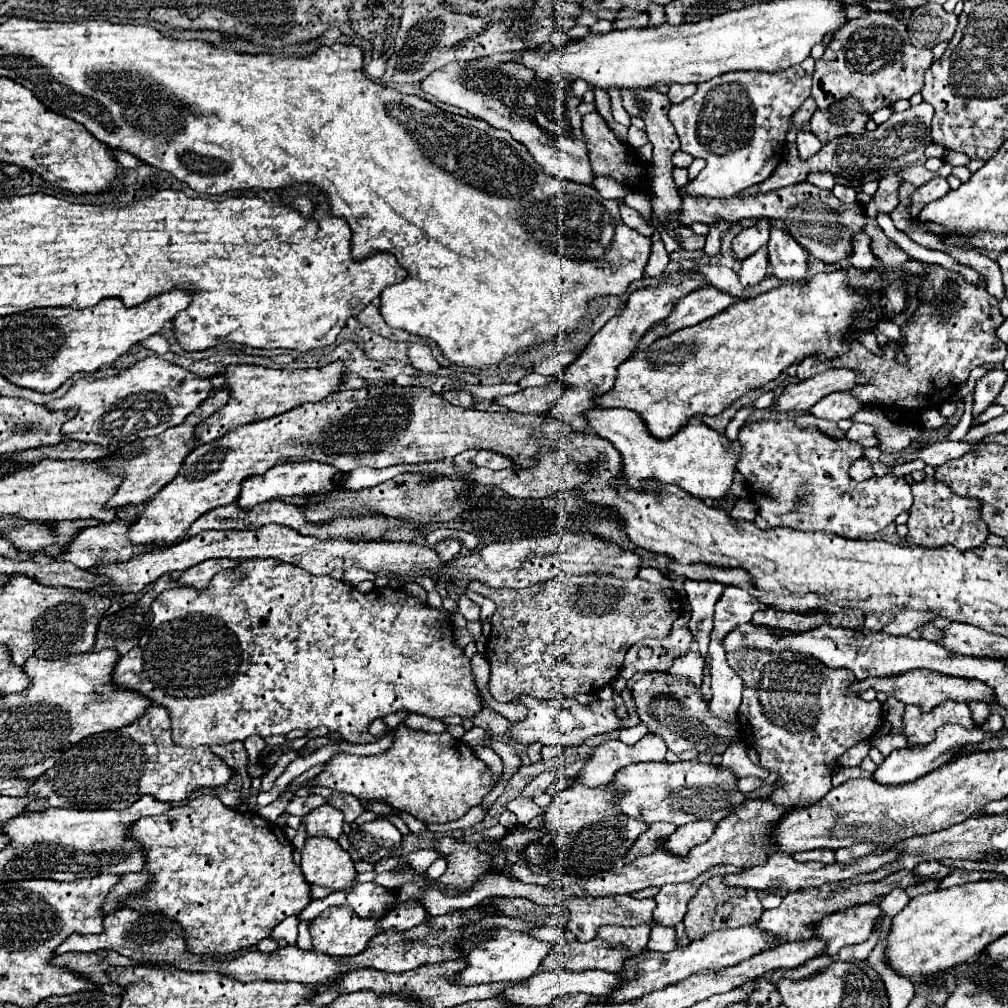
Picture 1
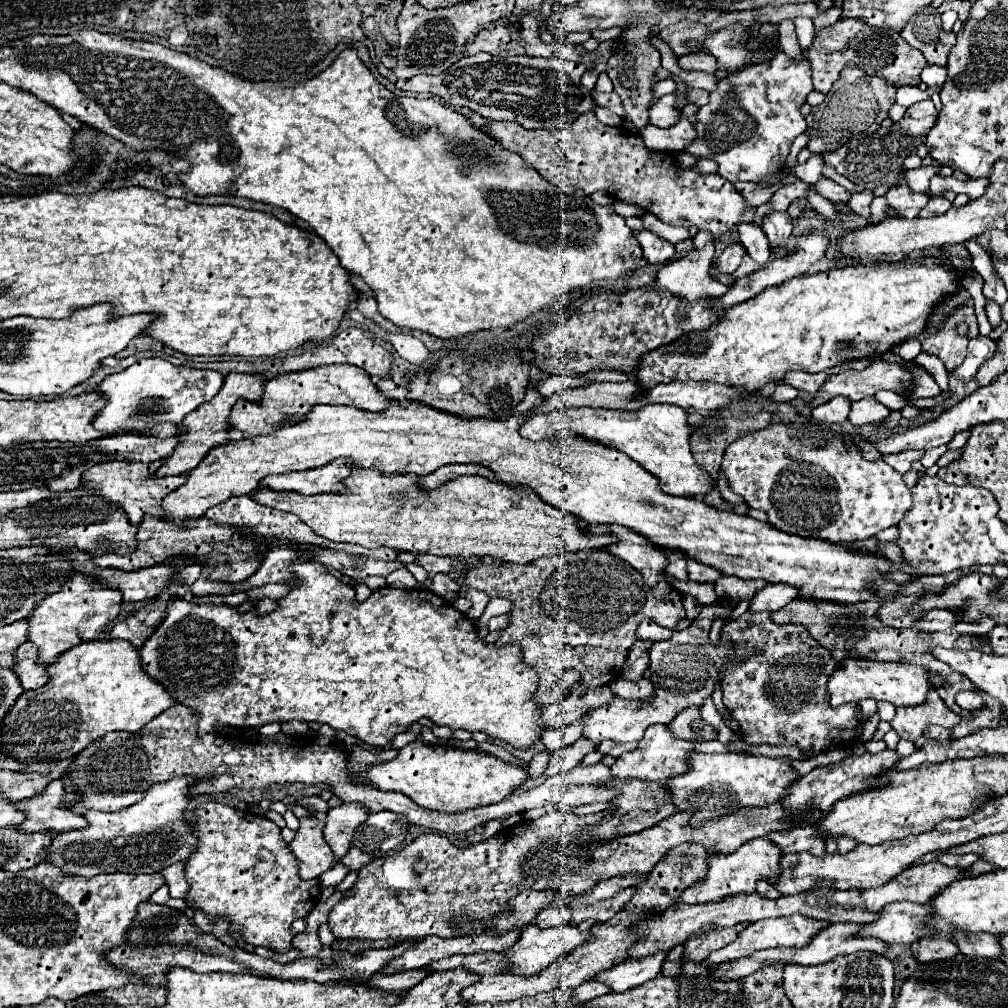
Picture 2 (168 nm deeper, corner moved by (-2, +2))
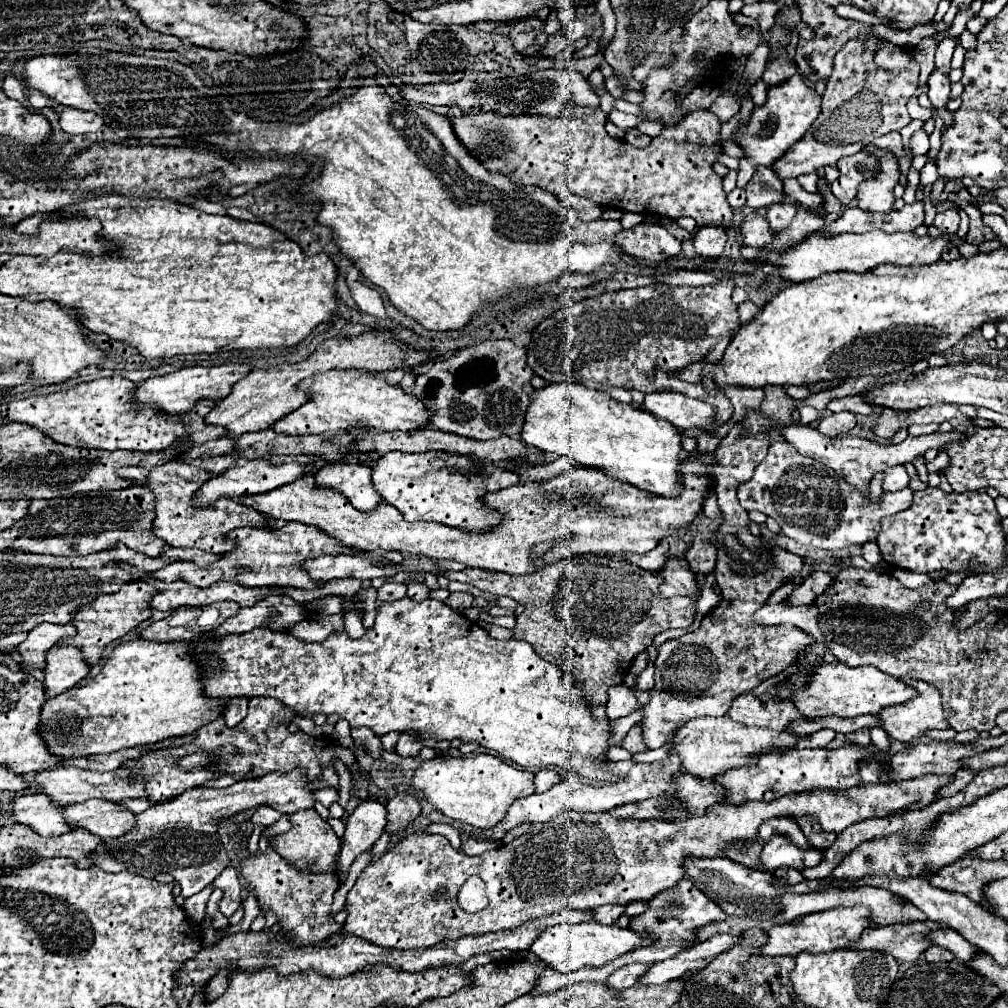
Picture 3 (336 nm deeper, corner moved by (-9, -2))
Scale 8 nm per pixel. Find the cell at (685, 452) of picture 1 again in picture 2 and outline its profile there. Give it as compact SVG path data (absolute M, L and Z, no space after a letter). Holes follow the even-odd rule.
M659 404L659 408L643 406L635 412L605 410L605 408L567 408L565 418L561 412L551 412L551 414L529 412L525 424L519 428L519 434L527 440L537 442L537 440L561 436L563 430L599 442L603 446L615 448L619 452L625 452L649 474L657 476L661 490L669 496L707 494L713 488L713 482L707 476L707 472L703 472L691 456L689 450L691 428L687 428L687 412L683 412L683 408L669 404Z

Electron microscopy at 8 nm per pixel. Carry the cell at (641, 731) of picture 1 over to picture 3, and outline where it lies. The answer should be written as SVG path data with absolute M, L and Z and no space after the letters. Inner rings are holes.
M634 726L634 728L626 734L626 738L622 740L622 748L626 748L630 754L634 754L634 752L644 752L644 750L646 750L638 726Z

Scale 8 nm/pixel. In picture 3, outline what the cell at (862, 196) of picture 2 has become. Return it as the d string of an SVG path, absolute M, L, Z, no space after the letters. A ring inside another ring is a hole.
M880 150L880 174L870 180L870 182L862 182L858 186L858 208L862 208L864 212L890 212L894 206L894 186L898 184L900 178L900 170L898 170L898 162L896 158L886 152Z

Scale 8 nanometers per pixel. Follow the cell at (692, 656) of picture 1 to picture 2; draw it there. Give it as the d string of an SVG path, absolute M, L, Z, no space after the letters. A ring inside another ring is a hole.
M717 600L717 604L709 604L709 606L703 606L699 616L693 620L693 624L681 632L675 632L669 640L659 640L651 646L649 650L649 656L651 656L651 664L649 668L653 670L653 676L651 676L651 682L655 686L655 692L651 696L651 700L645 700L645 702L623 702L619 698L613 698L609 704L597 708L597 710L591 710L587 714L583 714L583 736L591 738L593 742L603 742L603 740L617 740L617 742L637 742L643 738L643 732L653 726L653 724L669 724L681 710L689 708L689 706L697 706L701 708L703 702L707 698L711 698L715 686L719 684L721 680L721 668L723 672L733 664L733 662L741 662L745 656L751 656L755 654L755 648L747 646L747 644L731 644L731 642L717 642L713 644L709 640L709 630L711 630L711 624L715 620L731 620L731 612L733 608L737 606L737 600Z

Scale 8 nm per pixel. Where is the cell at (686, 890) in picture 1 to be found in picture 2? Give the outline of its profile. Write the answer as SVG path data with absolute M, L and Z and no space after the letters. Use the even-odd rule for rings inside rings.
M755 838L749 840L747 844L743 844L739 850L735 850L733 854L719 854L719 856L709 856L709 872L707 872L707 880L703 884L691 886L687 888L681 898L677 900L679 904L701 904L701 902L719 902L725 900L729 896L737 896L741 892L755 892L755 884L763 878L775 878L779 876L779 860L781 860L783 852L777 844L773 844L767 838Z

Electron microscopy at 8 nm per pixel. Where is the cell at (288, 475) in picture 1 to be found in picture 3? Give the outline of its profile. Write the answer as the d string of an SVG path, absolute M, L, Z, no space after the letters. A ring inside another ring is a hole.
M330 464L316 472L316 486L344 494L356 510L370 512L380 504L380 494L370 480L370 466L364 464Z

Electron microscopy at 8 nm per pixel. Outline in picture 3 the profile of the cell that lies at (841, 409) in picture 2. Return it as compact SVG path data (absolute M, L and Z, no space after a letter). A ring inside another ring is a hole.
M830 412L820 418L818 430L826 436L844 436L856 426L856 416L852 412Z

